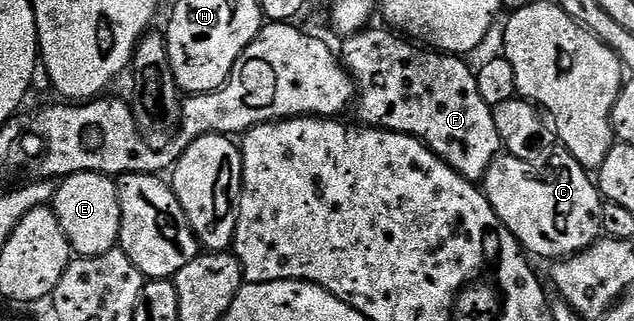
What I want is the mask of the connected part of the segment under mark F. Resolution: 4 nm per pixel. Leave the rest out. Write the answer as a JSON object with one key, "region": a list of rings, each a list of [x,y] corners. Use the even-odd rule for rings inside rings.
{"region":[[[365,28],[357,34],[347,37],[340,46],[340,58],[347,70],[350,72],[351,78],[356,83],[356,110],[358,106],[359,123],[365,124],[370,128],[381,128],[391,130],[397,134],[410,134],[413,138],[418,138],[423,142],[430,151],[433,152],[440,160],[444,160],[461,178],[467,178],[469,182],[475,184],[481,183],[489,172],[494,159],[499,157],[502,150],[502,141],[496,132],[496,120],[494,119],[494,111],[491,106],[484,100],[484,96],[480,96],[480,88],[478,87],[478,75],[473,69],[469,70],[465,66],[461,57],[453,54],[444,54],[435,52],[430,48],[423,48],[421,45],[415,44],[413,41],[407,40],[405,37],[399,36],[393,29],[381,28],[382,30],[372,30],[373,28]]]}

